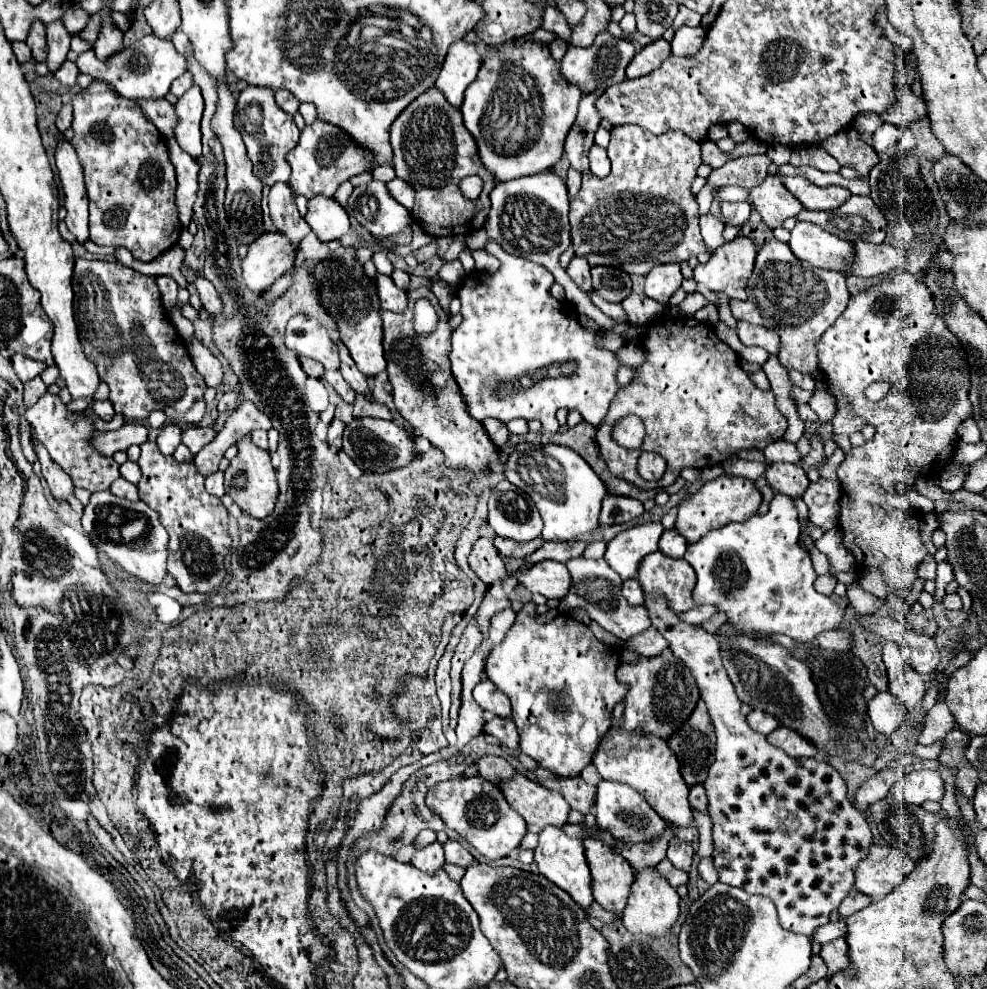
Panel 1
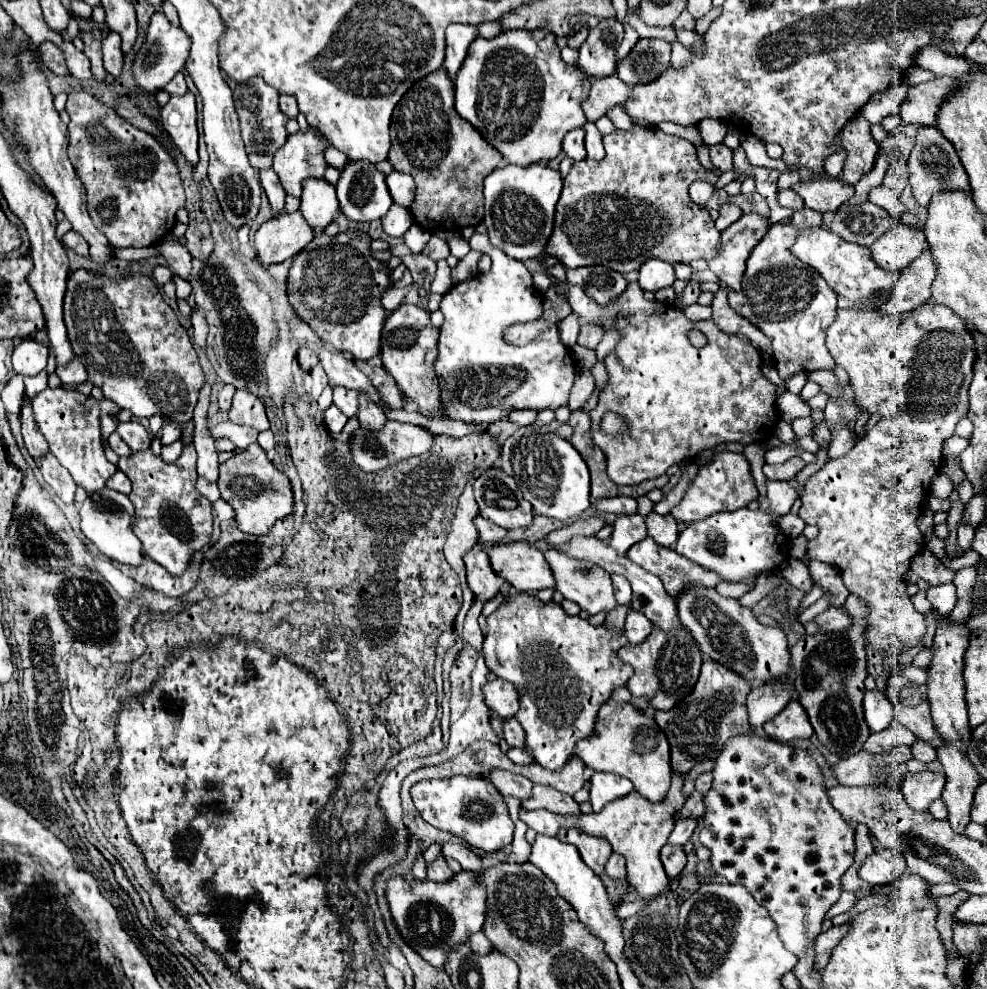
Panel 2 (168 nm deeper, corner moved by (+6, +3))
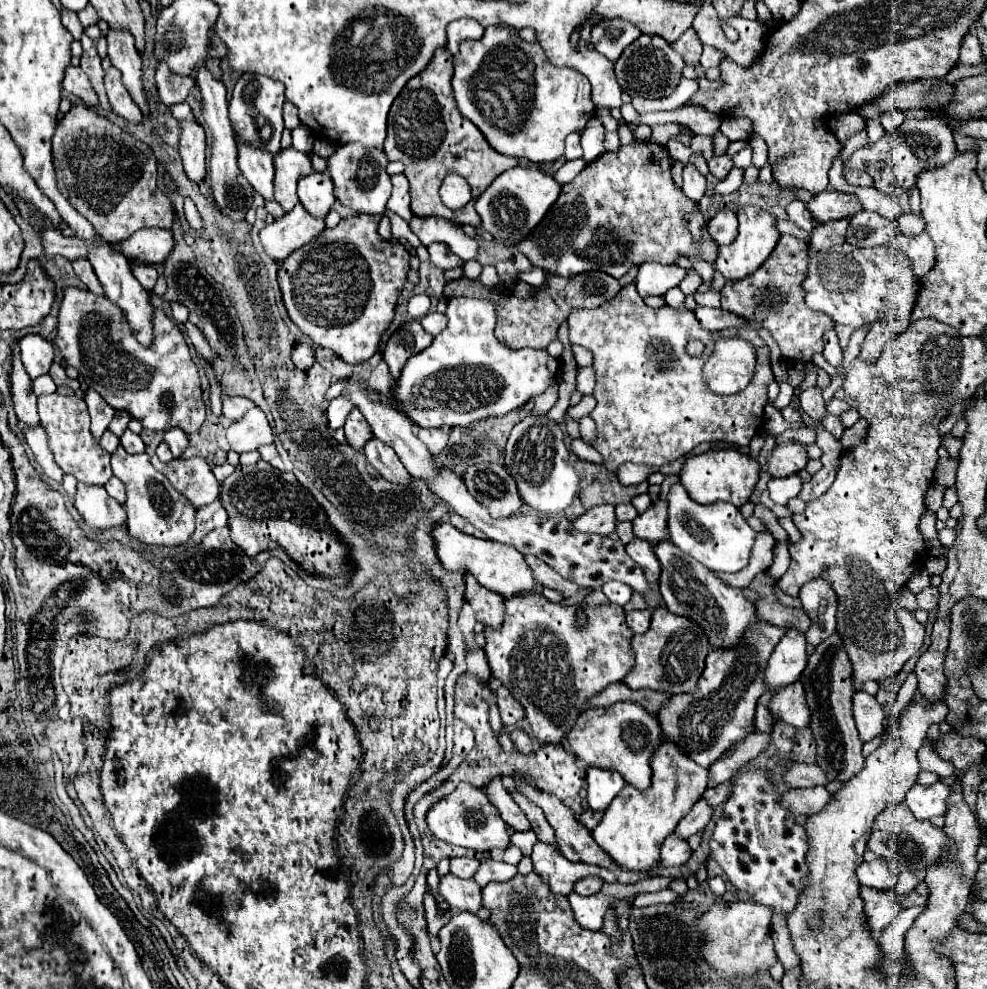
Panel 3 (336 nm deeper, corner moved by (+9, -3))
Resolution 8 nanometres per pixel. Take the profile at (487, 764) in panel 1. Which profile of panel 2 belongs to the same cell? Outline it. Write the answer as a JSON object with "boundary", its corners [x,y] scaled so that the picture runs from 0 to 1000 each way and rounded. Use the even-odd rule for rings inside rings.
{"boundary":[[[497,779],[495,789],[510,805],[522,805],[524,809],[534,809],[538,805],[540,793],[532,785],[526,785],[514,779]]]}

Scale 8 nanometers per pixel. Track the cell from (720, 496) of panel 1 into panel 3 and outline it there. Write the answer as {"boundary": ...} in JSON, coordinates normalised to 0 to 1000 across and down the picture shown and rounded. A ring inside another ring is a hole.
{"boundary":[[[717,455],[709,461],[699,461],[689,477],[689,487],[695,493],[697,502],[713,512],[723,508],[740,508],[744,512],[754,512],[760,506],[764,489],[768,487],[770,469],[759,460],[746,455]]]}

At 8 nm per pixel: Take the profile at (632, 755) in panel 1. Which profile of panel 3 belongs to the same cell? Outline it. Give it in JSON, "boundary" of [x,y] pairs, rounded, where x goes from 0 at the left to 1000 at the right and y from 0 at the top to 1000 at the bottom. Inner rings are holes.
{"boundary":[[[626,710],[616,716],[592,718],[578,742],[573,744],[582,764],[590,766],[596,775],[622,779],[630,783],[634,793],[655,799],[661,791],[659,768],[671,752],[671,738],[665,724],[657,722],[648,712]]]}

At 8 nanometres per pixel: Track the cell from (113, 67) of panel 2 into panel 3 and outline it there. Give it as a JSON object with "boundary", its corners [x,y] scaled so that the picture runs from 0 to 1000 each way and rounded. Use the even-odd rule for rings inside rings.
{"boundary":[[[111,67],[105,73],[105,87],[107,87],[107,95],[109,95],[109,101],[111,101],[116,113],[120,113],[122,117],[126,117],[132,123],[142,123],[144,121],[142,109],[134,101],[132,93],[124,87],[122,75],[120,75],[120,71],[116,67]]]}

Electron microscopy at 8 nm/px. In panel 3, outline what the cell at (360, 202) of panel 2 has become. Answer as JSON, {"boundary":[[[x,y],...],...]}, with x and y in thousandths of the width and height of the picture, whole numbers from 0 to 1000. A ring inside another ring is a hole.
{"boundary":[[[359,146],[340,148],[340,154],[332,160],[332,176],[338,184],[338,198],[347,208],[357,210],[361,216],[389,216],[397,192],[391,166],[393,160],[387,152],[367,152],[367,148]]]}

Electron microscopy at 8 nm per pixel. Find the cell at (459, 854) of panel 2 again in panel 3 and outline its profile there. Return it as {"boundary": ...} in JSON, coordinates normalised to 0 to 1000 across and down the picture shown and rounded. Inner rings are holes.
{"boundary":[[[458,868],[456,870],[456,882],[468,888],[478,888],[484,880],[484,870],[482,868]]]}

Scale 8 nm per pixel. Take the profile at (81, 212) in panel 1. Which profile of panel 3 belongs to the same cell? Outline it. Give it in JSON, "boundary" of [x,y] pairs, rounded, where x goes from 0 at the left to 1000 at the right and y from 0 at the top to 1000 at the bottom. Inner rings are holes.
{"boundary":[[[79,261],[79,263],[73,265],[73,269],[75,269],[75,275],[79,277],[79,281],[87,287],[87,291],[91,291],[91,295],[103,297],[103,289],[101,289],[101,285],[99,285],[99,281],[97,281],[97,277],[95,277],[95,273],[93,273],[89,263]]]}

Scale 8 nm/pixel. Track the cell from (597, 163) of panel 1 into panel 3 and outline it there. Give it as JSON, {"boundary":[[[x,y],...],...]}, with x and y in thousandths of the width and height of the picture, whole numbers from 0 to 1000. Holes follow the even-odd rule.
{"boundary":[[[602,119],[602,123],[598,123],[598,127],[594,127],[594,131],[590,133],[590,152],[592,152],[590,160],[596,166],[614,154],[610,142],[612,142],[612,127],[608,125],[606,119]]]}

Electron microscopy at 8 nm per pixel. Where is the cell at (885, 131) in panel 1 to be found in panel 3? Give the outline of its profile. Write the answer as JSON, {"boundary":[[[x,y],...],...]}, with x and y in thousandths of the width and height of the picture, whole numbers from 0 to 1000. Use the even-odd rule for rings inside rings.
{"boundary":[[[898,113],[898,115],[894,115],[892,123],[894,123],[894,127],[898,129],[898,133],[906,133],[906,131],[910,131],[910,129],[914,127],[916,119],[918,119],[918,117],[916,117],[914,113]]]}

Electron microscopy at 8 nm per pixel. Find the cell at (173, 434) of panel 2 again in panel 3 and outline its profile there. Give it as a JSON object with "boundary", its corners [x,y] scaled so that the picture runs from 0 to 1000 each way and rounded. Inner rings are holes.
{"boundary":[[[180,433],[168,435],[168,437],[166,437],[166,447],[170,449],[170,453],[172,453],[172,457],[176,459],[176,463],[182,463],[182,459],[184,459],[184,457],[188,455],[188,451],[190,451],[188,439],[186,439],[184,435],[180,435]]]}

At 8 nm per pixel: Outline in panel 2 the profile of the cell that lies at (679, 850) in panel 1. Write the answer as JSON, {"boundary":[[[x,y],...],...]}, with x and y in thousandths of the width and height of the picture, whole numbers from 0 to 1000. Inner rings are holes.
{"boundary":[[[702,825],[686,829],[686,831],[684,831],[684,837],[682,837],[680,845],[678,845],[678,853],[688,853],[688,855],[692,855],[692,853],[702,845],[704,837],[706,837],[706,827],[702,827]]]}

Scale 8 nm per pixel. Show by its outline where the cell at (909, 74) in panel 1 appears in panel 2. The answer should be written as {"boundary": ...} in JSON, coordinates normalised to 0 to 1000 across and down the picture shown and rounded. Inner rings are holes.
{"boundary":[[[947,79],[943,83],[921,89],[921,95],[913,107],[913,119],[917,125],[947,127],[949,109],[961,93],[970,89],[970,79]]]}

